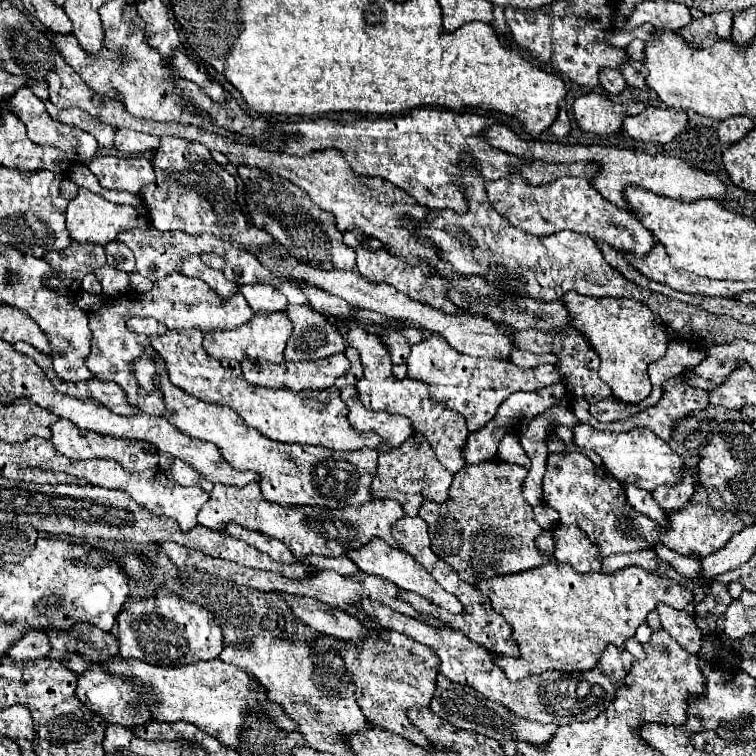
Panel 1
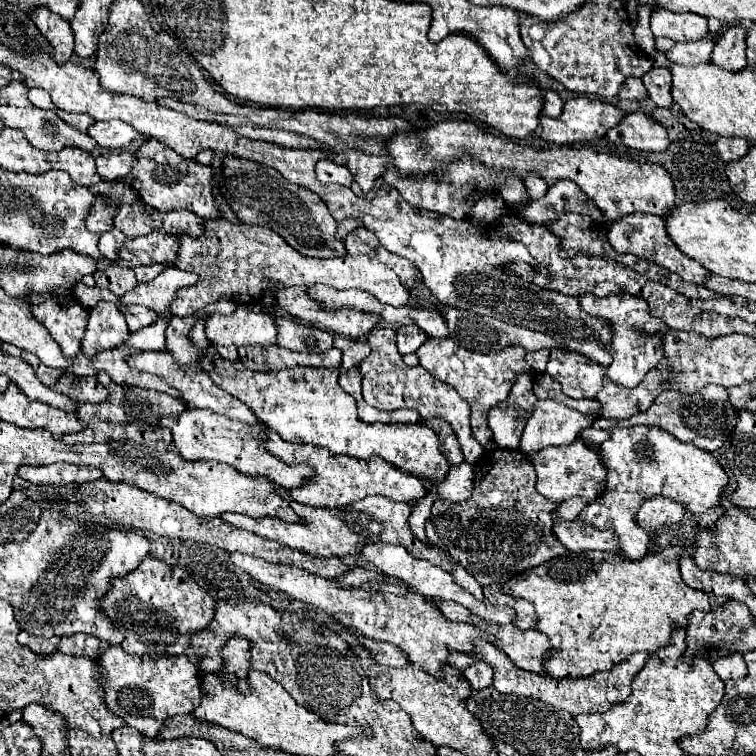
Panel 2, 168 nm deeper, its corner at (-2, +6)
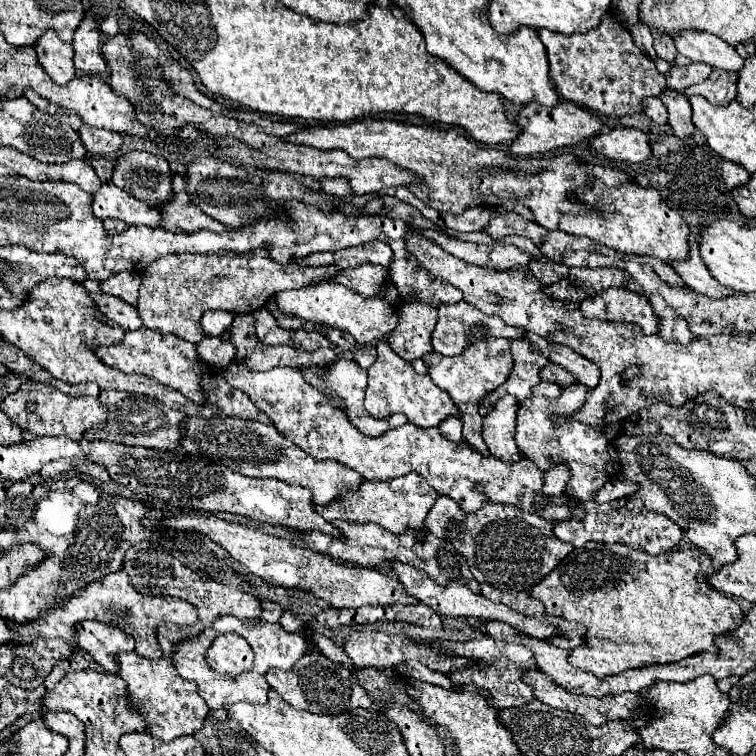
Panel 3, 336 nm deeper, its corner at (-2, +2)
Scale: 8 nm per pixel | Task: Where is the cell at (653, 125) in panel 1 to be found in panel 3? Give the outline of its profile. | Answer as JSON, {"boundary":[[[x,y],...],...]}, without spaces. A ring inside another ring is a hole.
{"boundary":[[[615,127],[605,135],[597,135],[591,145],[597,153],[627,163],[641,163],[653,155],[647,133],[633,127]]]}

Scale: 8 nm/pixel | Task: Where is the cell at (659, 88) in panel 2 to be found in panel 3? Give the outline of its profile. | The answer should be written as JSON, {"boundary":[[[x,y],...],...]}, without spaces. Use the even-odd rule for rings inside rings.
{"boundary":[[[669,87],[659,95],[659,99],[667,107],[667,115],[669,115],[667,123],[673,129],[673,133],[681,139],[693,135],[695,127],[691,123],[691,105],[689,105],[687,97],[681,91]]]}

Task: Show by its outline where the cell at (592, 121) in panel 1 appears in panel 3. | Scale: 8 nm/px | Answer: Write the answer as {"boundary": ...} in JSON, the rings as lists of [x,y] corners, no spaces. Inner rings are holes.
{"boundary":[[[533,101],[519,111],[517,123],[523,127],[523,131],[515,139],[515,143],[511,145],[511,153],[515,153],[515,155],[549,153],[549,151],[555,151],[557,147],[577,145],[585,139],[599,135],[601,127],[603,127],[603,123],[599,121],[599,117],[595,113],[591,113],[589,109],[583,109],[583,107],[579,107],[577,103],[571,103],[571,101],[561,101],[551,111],[545,109],[543,105],[539,105],[537,101]]]}

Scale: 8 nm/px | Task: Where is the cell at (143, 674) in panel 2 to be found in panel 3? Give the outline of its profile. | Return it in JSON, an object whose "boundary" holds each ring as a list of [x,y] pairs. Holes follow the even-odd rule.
{"boundary":[[[119,653],[117,655],[121,679],[127,681],[127,697],[131,707],[145,719],[147,733],[161,741],[173,741],[181,735],[191,735],[203,727],[203,721],[209,713],[205,701],[201,701],[197,693],[197,685],[193,681],[185,681],[179,677],[177,667],[171,659],[145,659],[137,653]]]}

